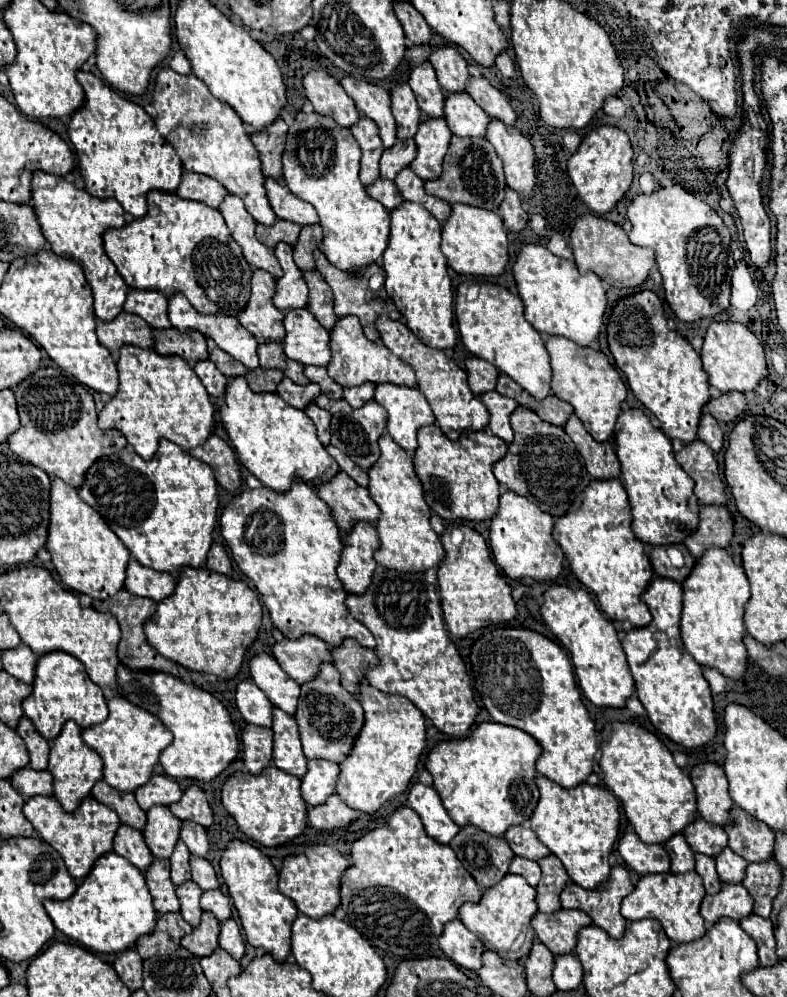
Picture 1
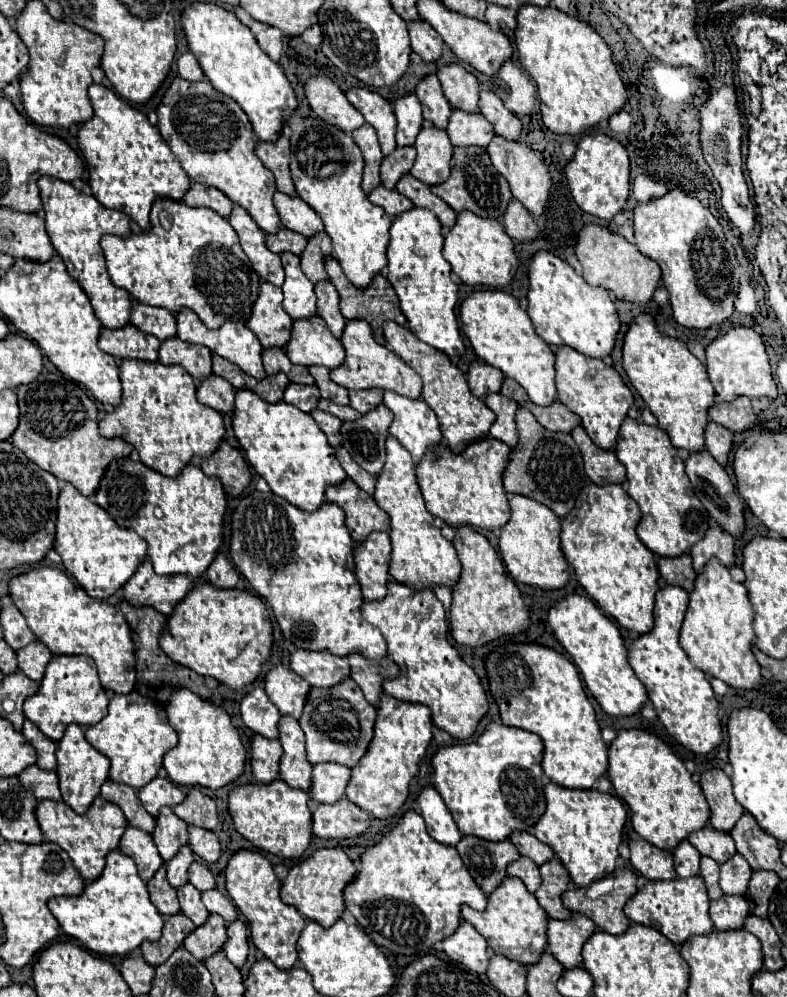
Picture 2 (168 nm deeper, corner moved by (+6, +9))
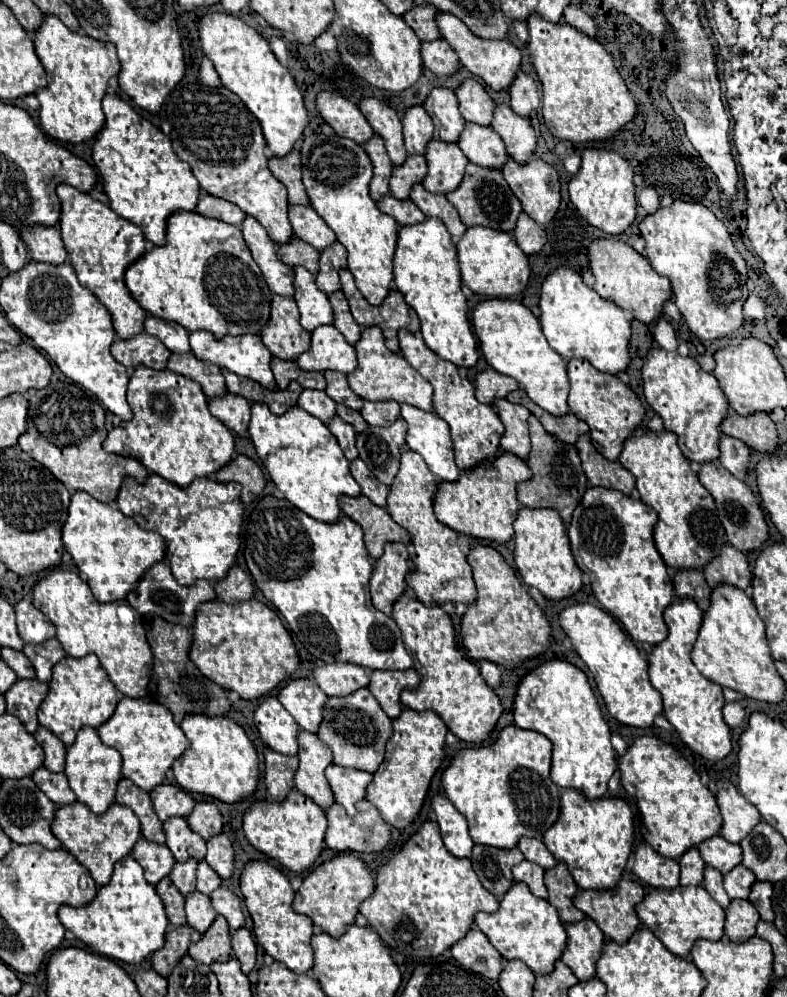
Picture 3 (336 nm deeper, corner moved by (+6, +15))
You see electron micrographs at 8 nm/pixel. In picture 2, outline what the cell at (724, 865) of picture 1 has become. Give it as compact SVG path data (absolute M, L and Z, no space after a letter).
M737 853L727 863L721 865L721 889L725 895L745 895L751 879L751 867Z

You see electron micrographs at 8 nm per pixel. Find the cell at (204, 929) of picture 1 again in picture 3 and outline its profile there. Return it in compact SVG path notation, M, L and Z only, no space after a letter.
M215 917L205 935L201 935L197 943L191 943L189 955L207 965L213 961L227 961L231 957L231 931L225 917Z

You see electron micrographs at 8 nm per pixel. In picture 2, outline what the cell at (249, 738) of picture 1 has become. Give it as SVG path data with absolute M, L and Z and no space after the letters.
M261 735L253 737L251 743L251 767L253 767L253 777L269 785L275 779L279 779L279 759L281 759L281 743L279 741L269 741L263 739Z

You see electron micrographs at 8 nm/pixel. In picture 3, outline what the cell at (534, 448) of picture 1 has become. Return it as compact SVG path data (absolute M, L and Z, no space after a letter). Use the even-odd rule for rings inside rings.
M535 415L529 417L529 435L531 435L531 453L527 457L527 465L531 467L533 477L529 481L523 481L517 485L517 499L525 507L555 509L555 511L559 511L561 519L569 525L569 517L587 489L587 477L581 469L579 453L573 445L563 443L557 437L553 437L551 433L547 433ZM555 495L559 495L559 497L555 497Z

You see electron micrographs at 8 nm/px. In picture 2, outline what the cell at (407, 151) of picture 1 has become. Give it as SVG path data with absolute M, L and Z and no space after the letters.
M397 147L381 163L381 181L387 189L395 189L401 175L407 175L415 163L415 147Z

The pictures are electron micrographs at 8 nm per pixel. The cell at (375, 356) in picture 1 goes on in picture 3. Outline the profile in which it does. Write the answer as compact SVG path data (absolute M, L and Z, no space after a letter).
M365 327L361 331L359 341L355 343L355 351L357 351L357 369L353 373L347 375L347 383L349 387L361 397L361 399L369 399L369 401L381 401L381 399L393 399L397 403L409 403L413 407L431 411L433 403L431 403L431 383L425 381L407 361L405 357L401 357L401 353L393 353L385 347L385 339L379 327Z

